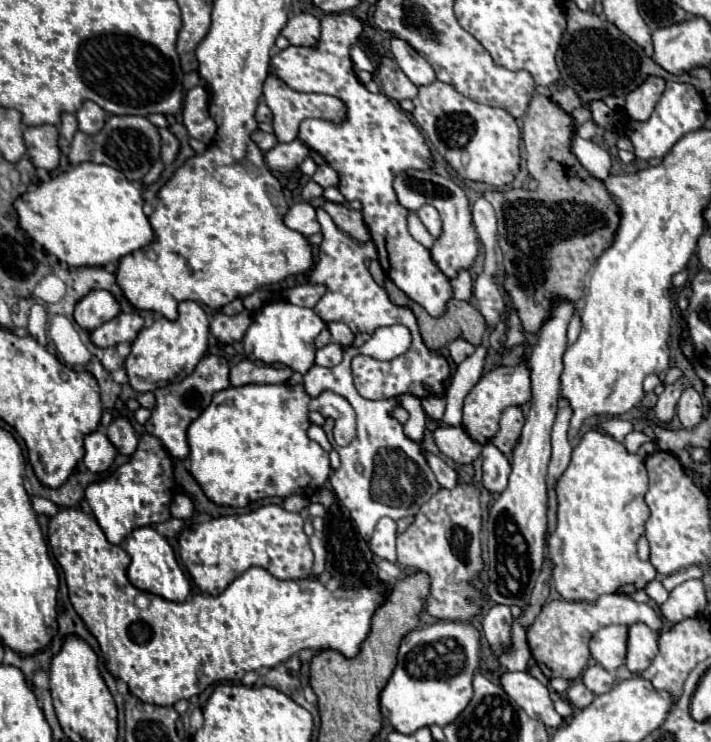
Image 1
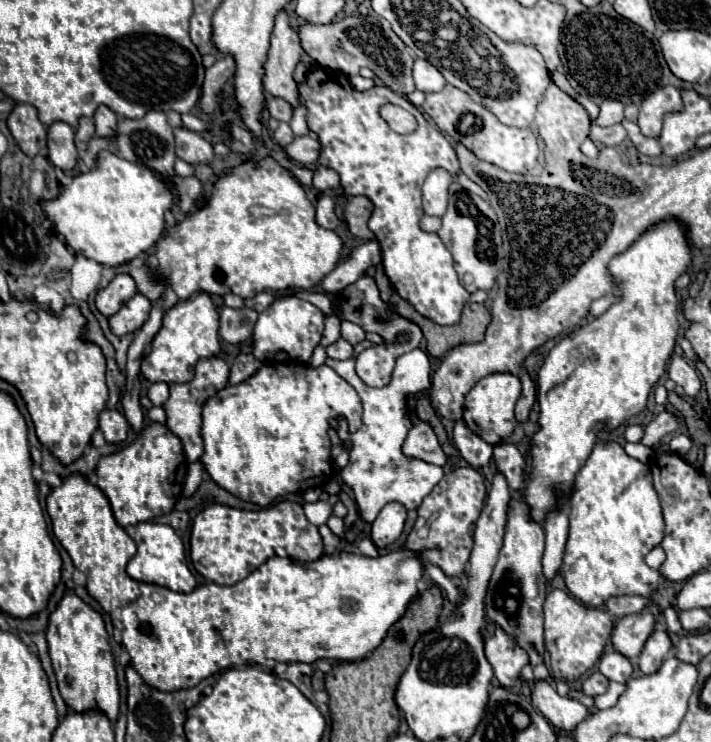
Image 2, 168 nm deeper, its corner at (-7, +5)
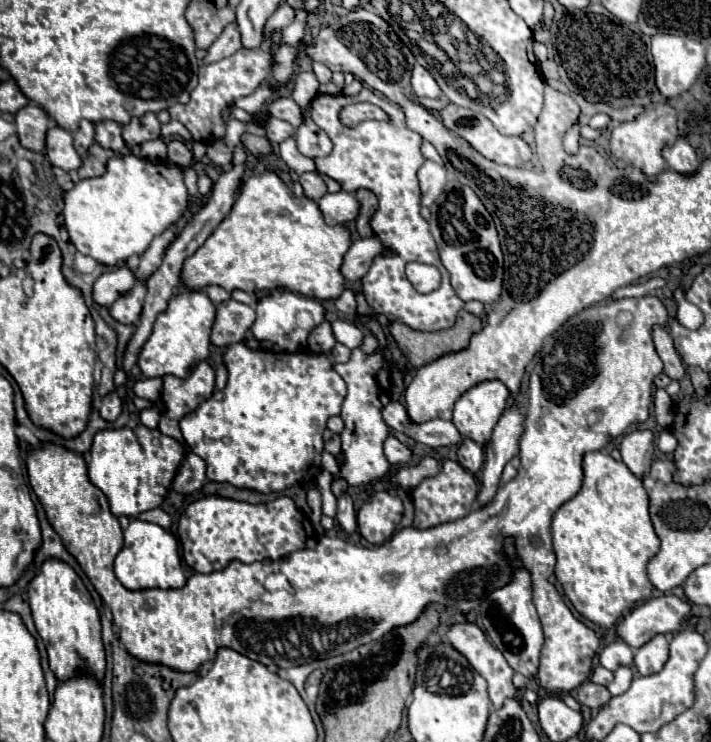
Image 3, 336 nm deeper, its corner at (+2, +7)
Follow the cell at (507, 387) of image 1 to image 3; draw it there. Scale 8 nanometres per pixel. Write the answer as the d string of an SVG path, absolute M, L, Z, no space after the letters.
M489 380L467 390L453 410L453 424L465 438L487 444L491 432L507 406L509 390L499 380Z

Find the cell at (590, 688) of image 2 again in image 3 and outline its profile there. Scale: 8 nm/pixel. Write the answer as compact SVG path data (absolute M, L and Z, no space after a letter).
M597 666L597 668L593 670L593 674L591 674L591 682L607 686L609 682L613 682L613 672L607 670L607 668L603 668L603 666Z

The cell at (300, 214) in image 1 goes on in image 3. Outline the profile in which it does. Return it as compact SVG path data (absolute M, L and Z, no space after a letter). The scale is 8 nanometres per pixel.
M337 192L337 194L327 194L319 200L319 208L327 220L327 224L345 224L353 222L359 216L359 202L353 194L349 192Z

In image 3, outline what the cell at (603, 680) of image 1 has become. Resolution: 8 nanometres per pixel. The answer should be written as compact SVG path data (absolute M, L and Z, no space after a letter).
M615 640L615 642L607 644L599 656L599 664L605 666L607 670L617 670L619 666L629 666L629 662L633 664L633 648L623 640Z

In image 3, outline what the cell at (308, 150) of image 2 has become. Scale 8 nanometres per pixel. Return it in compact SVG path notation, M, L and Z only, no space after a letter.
M310 105L306 109L306 118L303 124L297 128L297 148L303 156L307 158L319 158L319 156L327 156L333 150L333 142L331 138L311 120Z

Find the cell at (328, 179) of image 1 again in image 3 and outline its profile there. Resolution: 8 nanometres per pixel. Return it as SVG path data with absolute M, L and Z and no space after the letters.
M315 172L301 174L299 176L299 184L303 186L305 196L311 198L311 200L319 200L319 198L323 198L327 194L327 186L325 186L323 178L319 174L315 174Z

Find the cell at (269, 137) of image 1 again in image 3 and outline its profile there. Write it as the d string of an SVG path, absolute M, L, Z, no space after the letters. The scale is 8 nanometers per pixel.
M273 118L269 120L269 126L267 126L267 138L273 142L273 144L281 144L283 140L295 136L295 128L285 122L285 120L279 120L279 118Z

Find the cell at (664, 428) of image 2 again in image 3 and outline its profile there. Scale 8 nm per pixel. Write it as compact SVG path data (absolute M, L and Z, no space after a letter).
M635 430L631 434L625 434L619 452L623 456L625 466L637 476L645 478L649 468L651 468L651 458L653 458L653 432L651 430Z

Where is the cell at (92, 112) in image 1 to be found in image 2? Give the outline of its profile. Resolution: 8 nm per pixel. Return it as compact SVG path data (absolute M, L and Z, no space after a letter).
M98 106L98 110L94 112L96 136L112 136L116 132L116 122L118 116L108 106Z

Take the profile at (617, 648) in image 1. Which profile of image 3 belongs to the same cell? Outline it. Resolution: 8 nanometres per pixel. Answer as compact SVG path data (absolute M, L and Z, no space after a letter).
M675 594L649 598L631 610L617 626L617 634L633 648L643 646L655 634L673 634L691 614L691 604Z

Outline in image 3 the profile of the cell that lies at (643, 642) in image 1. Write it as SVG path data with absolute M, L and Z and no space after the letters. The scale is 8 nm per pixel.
M663 634L651 638L647 644L635 650L635 666L645 676L659 672L665 666L667 658L669 658L669 642L667 636Z

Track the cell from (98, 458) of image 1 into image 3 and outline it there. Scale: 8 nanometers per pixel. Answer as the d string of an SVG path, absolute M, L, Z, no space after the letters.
M109 392L105 398L103 398L103 404L101 404L101 416L107 420L107 422L113 422L119 412L121 412L121 398L117 396L117 392Z

